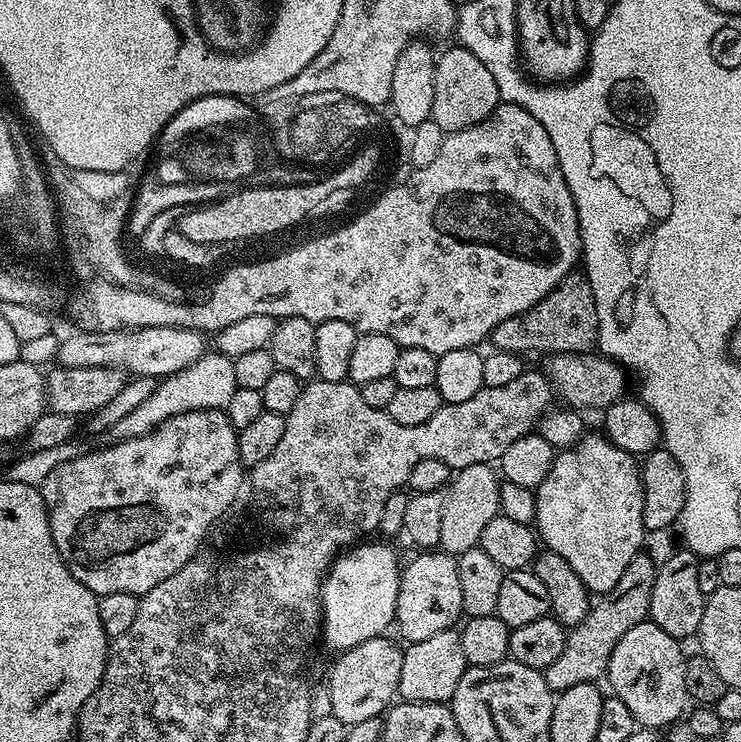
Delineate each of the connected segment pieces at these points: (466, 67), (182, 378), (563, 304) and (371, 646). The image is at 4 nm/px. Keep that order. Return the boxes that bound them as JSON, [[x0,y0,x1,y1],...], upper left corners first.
[[431,46,502,133],[107,350,236,442],[490,270,598,357],[328,635,404,725]]

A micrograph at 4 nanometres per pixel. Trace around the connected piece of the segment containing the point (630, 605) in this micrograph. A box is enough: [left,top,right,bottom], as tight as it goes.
[543,550,657,693]

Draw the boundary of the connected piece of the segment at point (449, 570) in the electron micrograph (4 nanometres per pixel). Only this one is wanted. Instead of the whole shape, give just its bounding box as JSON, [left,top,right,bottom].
[394,550,464,644]

